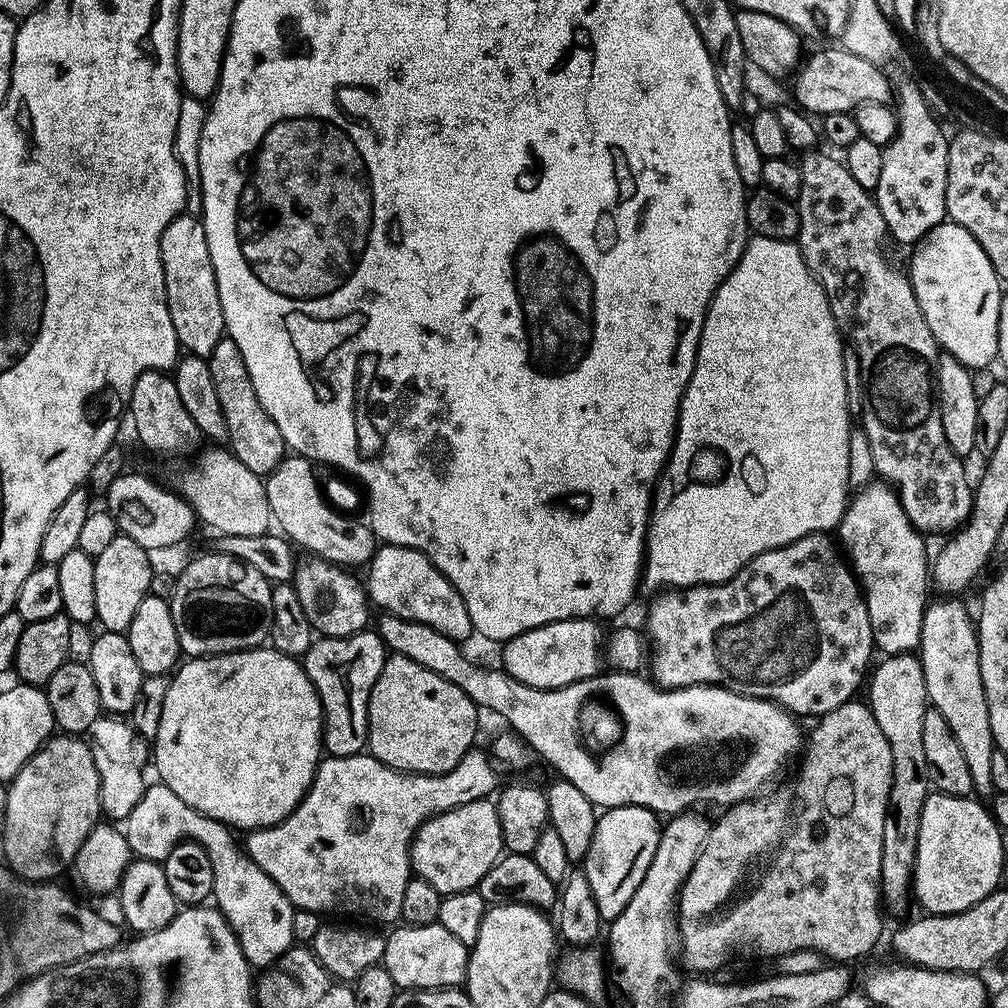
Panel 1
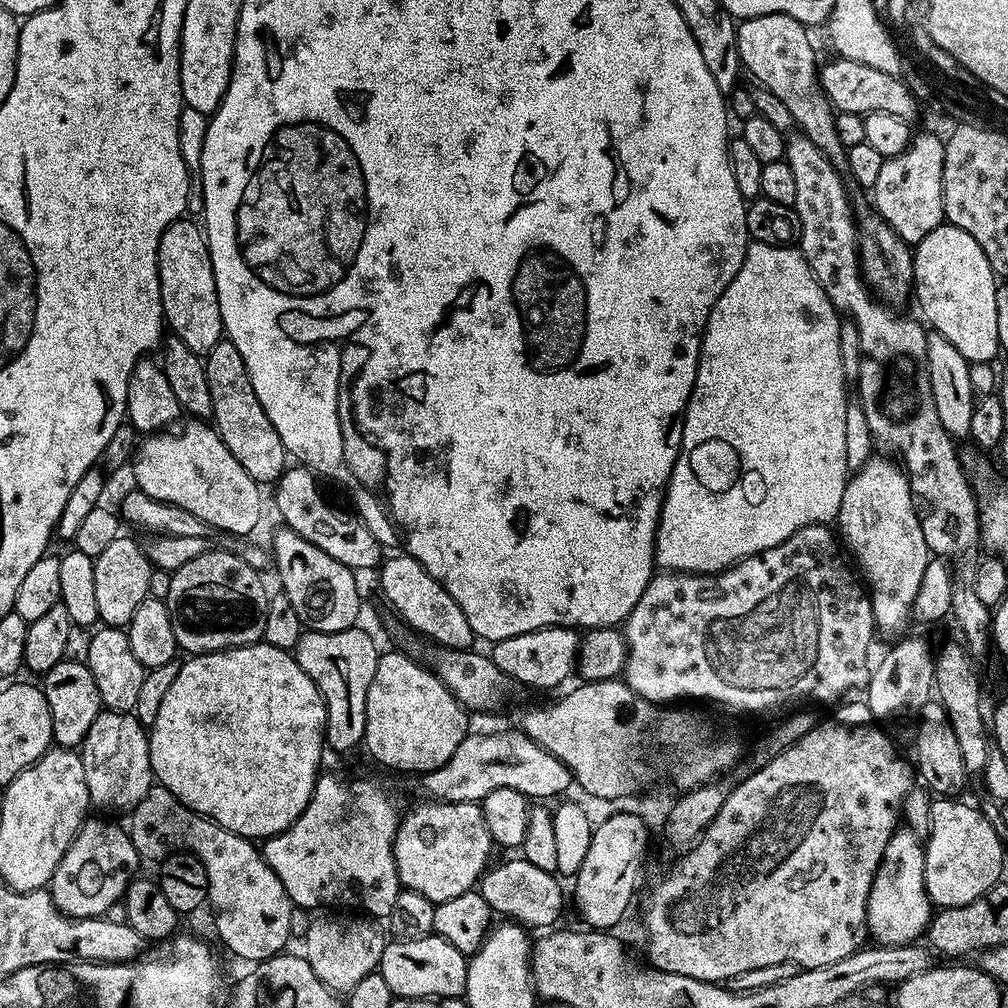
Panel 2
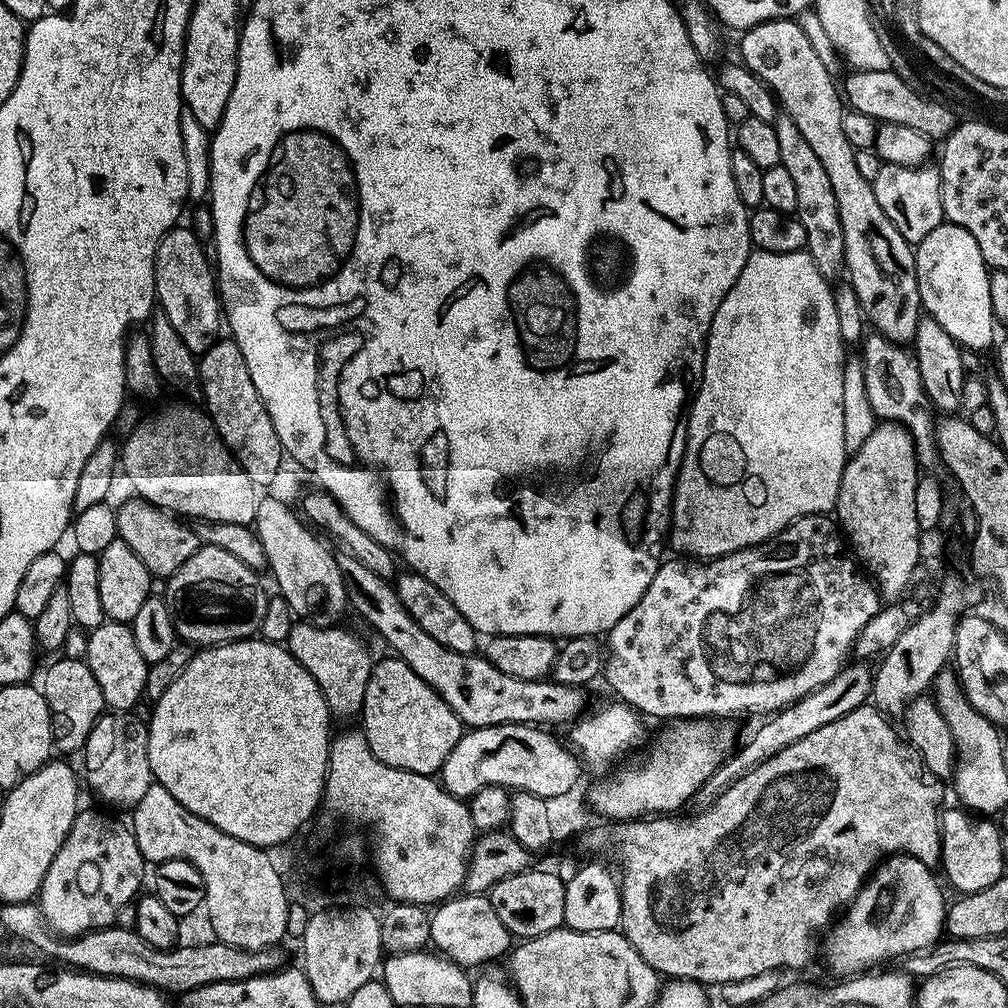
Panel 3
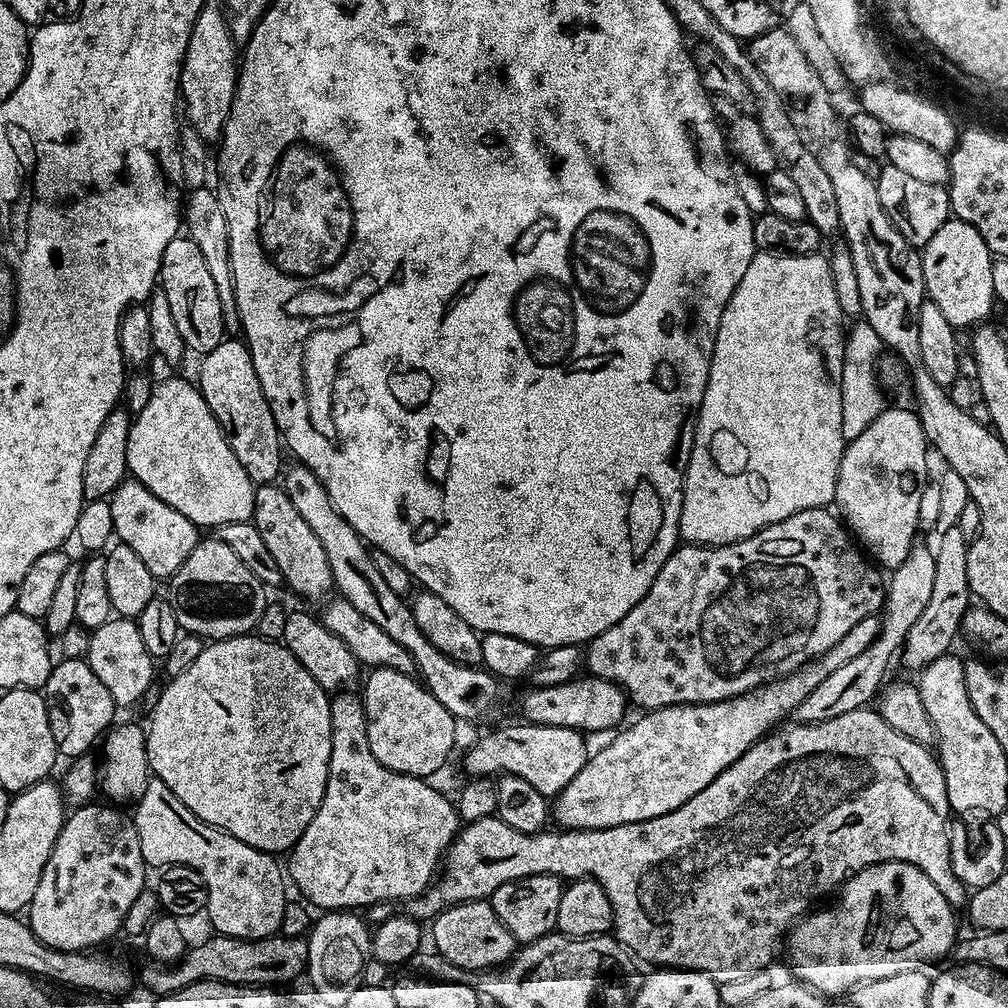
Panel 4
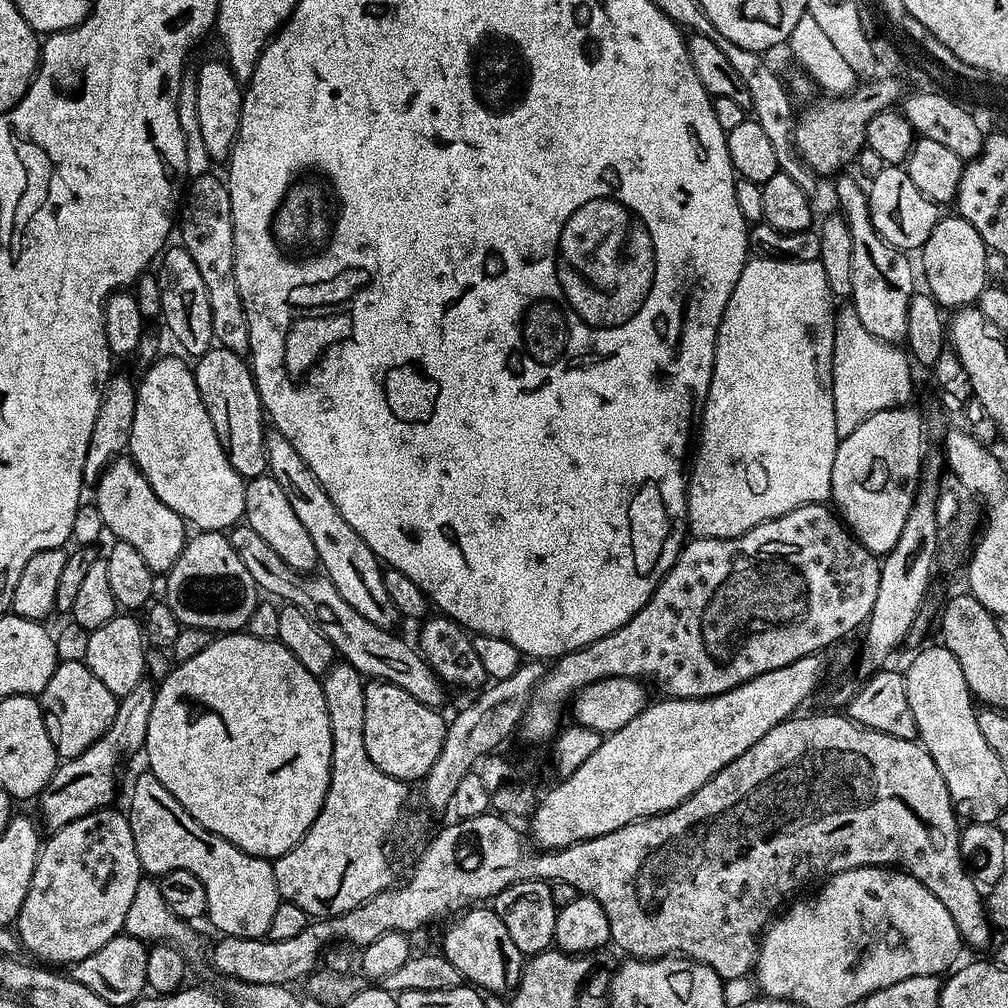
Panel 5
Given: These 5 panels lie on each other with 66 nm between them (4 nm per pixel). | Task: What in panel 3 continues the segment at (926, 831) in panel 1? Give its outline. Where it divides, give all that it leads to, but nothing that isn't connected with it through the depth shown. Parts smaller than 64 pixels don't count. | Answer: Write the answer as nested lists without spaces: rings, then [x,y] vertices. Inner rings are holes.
[[[955,807],[940,812],[939,867],[944,868],[943,879],[946,884],[948,879],[949,889],[957,888],[957,893],[960,894],[986,890],[986,886],[998,882],[1006,872],[999,841],[1002,832],[991,819],[977,818],[963,807]]]

